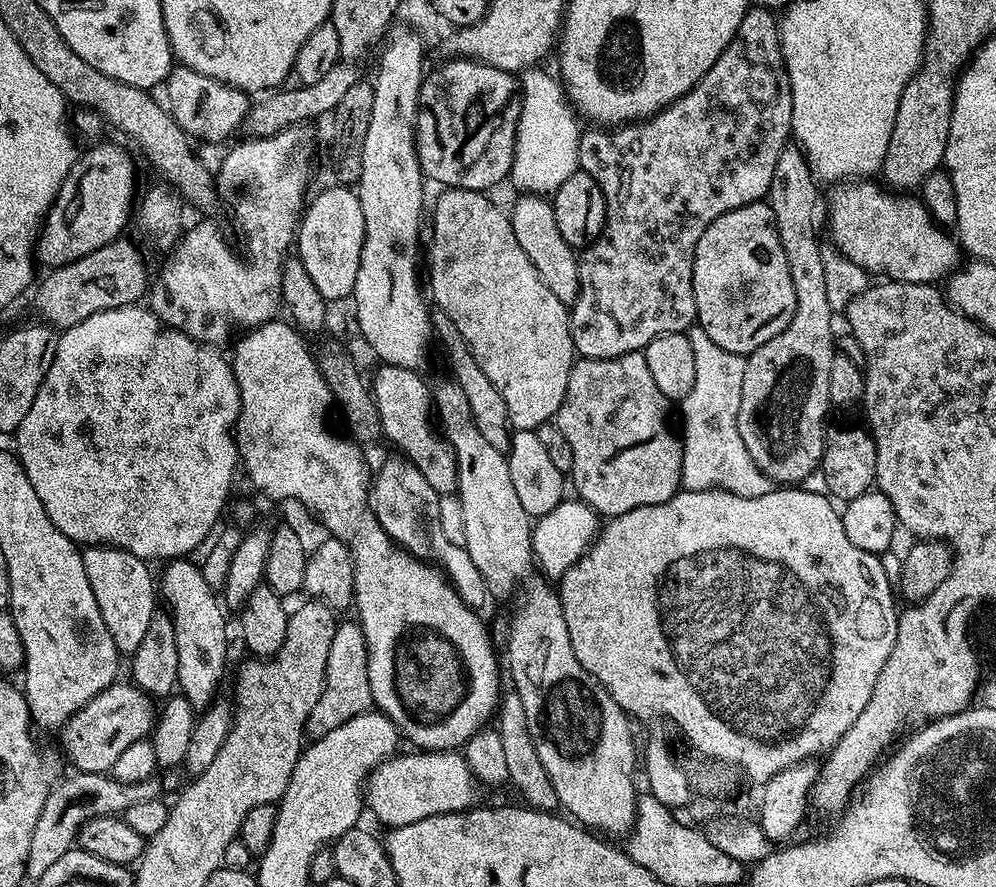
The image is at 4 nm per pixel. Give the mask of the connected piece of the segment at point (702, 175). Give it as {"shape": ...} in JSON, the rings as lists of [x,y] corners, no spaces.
{"shape":[[[749,7],[748,13],[742,18],[742,26],[730,38],[726,50],[718,54],[718,62],[706,70],[706,74],[682,98],[675,100],[669,108],[655,112],[653,116],[639,122],[629,122],[619,126],[588,126],[581,131],[578,158],[580,159],[579,171],[590,174],[594,182],[604,195],[606,202],[606,218],[604,229],[593,244],[583,249],[580,256],[580,285],[578,298],[570,306],[570,319],[572,321],[572,341],[576,347],[577,357],[586,360],[605,360],[618,358],[622,354],[643,352],[645,346],[654,342],[662,334],[675,332],[687,333],[688,329],[697,323],[696,299],[692,275],[694,274],[694,254],[698,246],[698,238],[706,234],[710,222],[714,222],[722,214],[730,210],[738,210],[747,204],[763,201],[770,190],[770,182],[774,178],[774,166],[778,166],[778,154],[789,143],[792,136],[792,91],[790,78],[786,70],[786,62],[780,45],[780,21],[777,13],[772,13],[768,8]]]}

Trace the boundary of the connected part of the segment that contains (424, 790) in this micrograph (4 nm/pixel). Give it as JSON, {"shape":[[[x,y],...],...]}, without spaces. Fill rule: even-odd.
{"shape":[[[412,750],[409,756],[397,754],[373,770],[366,785],[366,808],[389,829],[410,826],[410,822],[422,822],[422,818],[467,812],[477,803],[476,788],[476,776],[459,751]]]}

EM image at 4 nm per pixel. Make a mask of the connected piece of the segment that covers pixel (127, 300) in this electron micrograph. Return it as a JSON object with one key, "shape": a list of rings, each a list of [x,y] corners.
{"shape":[[[127,238],[111,240],[106,246],[94,250],[94,254],[86,254],[86,258],[51,269],[47,275],[34,288],[36,312],[43,323],[57,330],[78,326],[78,322],[90,318],[90,314],[143,301],[150,288],[150,272],[148,276],[144,256]]]}

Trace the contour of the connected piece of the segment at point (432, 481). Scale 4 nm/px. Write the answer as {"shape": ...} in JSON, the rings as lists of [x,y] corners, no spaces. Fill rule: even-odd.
{"shape":[[[380,364],[377,367],[376,377],[370,380],[370,391],[373,402],[377,404],[378,415],[381,418],[383,439],[394,444],[409,462],[416,467],[418,474],[426,478],[426,483],[442,498],[455,493],[458,489],[458,462],[452,449],[452,443],[444,439],[434,423],[434,392],[426,381],[420,377],[421,373],[415,368],[403,368],[402,366],[390,366]]]}

